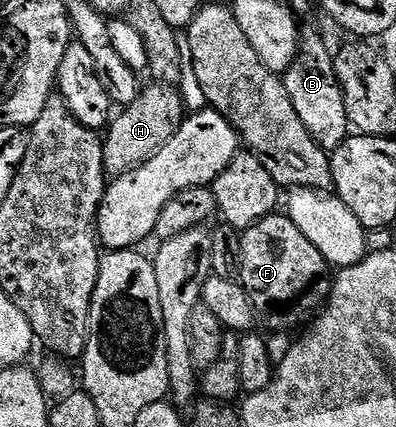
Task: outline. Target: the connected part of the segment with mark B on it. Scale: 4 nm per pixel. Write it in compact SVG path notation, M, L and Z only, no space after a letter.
M301 33L298 56L284 73L284 79L288 98L292 98L292 106L296 106L296 114L300 114L300 122L304 122L308 134L312 134L312 138L327 154L334 152L351 135L352 129L348 110L344 110L344 94L336 78L334 58L331 49L326 49L320 33Z

